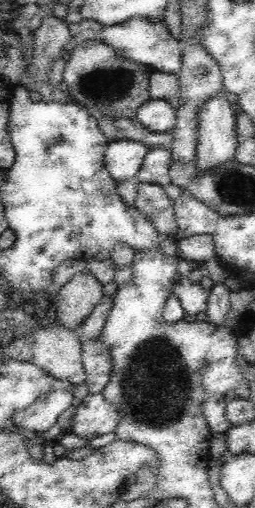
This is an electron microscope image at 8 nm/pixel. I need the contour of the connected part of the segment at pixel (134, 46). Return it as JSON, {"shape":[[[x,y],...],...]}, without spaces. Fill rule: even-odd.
{"shape":[[[133,17],[123,23],[115,23],[103,29],[101,41],[117,50],[121,56],[134,62],[145,64],[153,69],[178,75],[181,67],[182,51],[179,40],[171,36],[171,32],[161,19],[143,19]]]}

